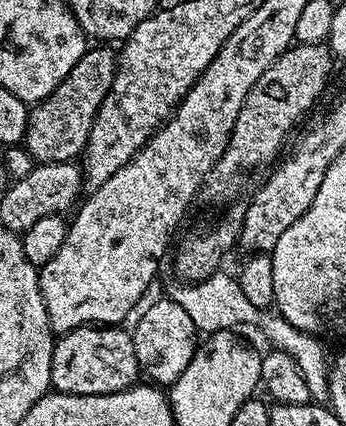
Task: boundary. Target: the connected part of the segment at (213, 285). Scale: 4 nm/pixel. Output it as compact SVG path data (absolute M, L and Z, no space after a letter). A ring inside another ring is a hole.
M219 270L204 280L186 282L190 288L194 288L194 292L190 292L190 304L180 304L180 306L190 308L190 312L194 312L194 316L190 319L196 330L207 336L217 332L214 324L222 324L225 331L231 331L238 326L236 324L258 323L263 336L271 343L270 346L275 351L288 353L297 362L308 385L311 401L325 405L329 401L330 394L330 362L328 356L326 360L326 354L317 341L319 339L313 333L297 330L277 312L253 306L242 293L237 277L225 272ZM198 292L206 292L206 296L198 296Z

